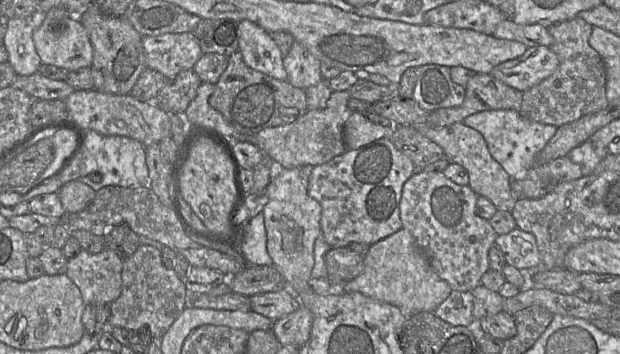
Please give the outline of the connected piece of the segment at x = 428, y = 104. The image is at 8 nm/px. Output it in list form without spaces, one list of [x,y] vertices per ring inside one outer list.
[[[428,64],[417,68],[413,99],[425,111],[460,106],[465,95],[465,87],[452,81],[449,67]]]

